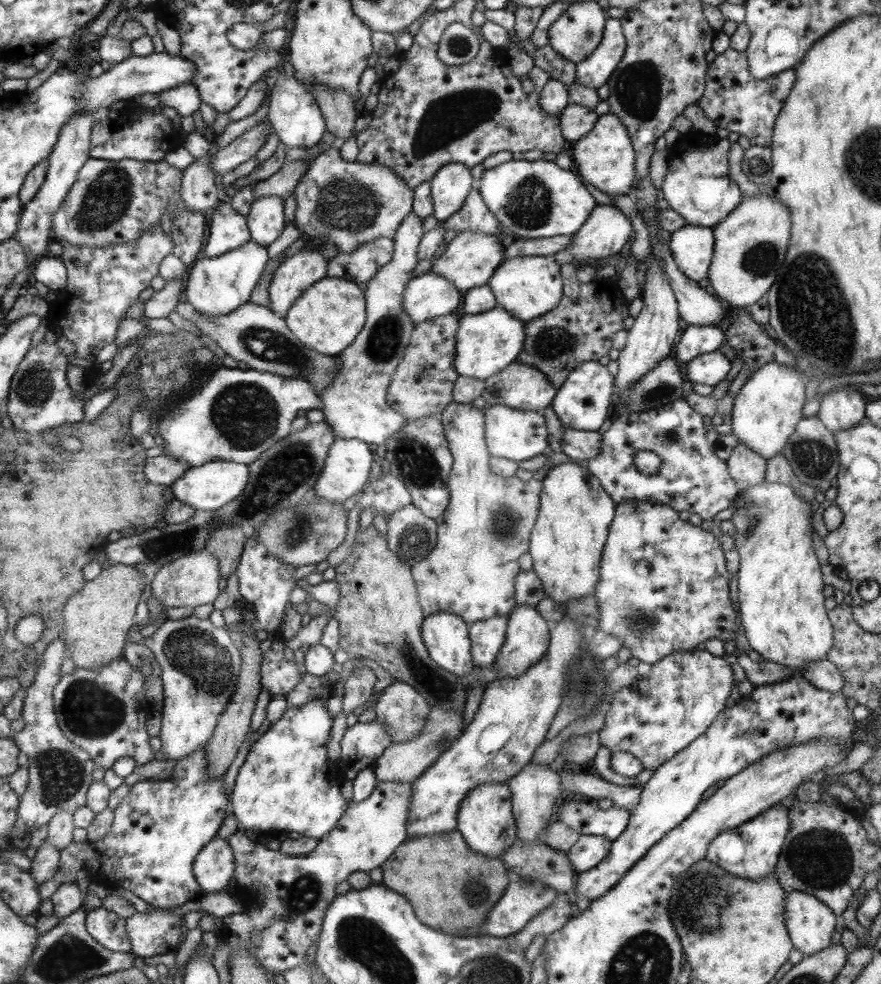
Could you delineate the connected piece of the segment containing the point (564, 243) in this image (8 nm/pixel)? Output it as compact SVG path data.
M552 236L546 238L529 238L527 240L513 239L506 245L503 260L518 256L548 256L566 248L572 242L573 236Z

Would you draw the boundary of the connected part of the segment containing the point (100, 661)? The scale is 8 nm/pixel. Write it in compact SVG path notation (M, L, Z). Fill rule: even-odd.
M106 564L98 577L88 581L88 584L70 599L65 610L65 636L69 638L69 656L77 668L101 669L124 657L128 636L134 626L134 614L147 582L147 577L136 567Z

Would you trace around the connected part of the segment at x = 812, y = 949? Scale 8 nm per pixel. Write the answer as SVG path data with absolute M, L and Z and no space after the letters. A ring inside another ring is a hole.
M795 891L787 895L787 930L791 936L791 941L794 942L794 947L804 953L804 957L816 955L832 945L832 936L834 936L837 919L824 902L810 893Z

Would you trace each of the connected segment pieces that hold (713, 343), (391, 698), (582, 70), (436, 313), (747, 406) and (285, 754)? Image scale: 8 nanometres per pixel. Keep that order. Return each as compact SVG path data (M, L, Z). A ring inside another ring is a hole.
M689 326L676 345L673 357L682 365L700 355L718 351L726 333L718 326Z
M396 681L382 691L375 711L376 720L386 725L392 742L404 742L422 732L431 706L415 688Z
M609 17L603 34L603 43L595 52L576 65L575 80L588 88L598 90L607 84L626 52L626 38L622 23Z
M428 272L408 282L403 292L403 308L417 325L452 314L462 304L463 296L451 280Z
M772 362L765 364L751 373L746 384L734 398L732 410L732 432L740 444L746 444L754 453L770 460L787 447L795 435L800 420L803 420L802 409L806 404L806 382L790 370L787 365Z
M313 700L304 706L287 707L282 717L249 748L230 798L230 812L236 816L238 828L255 830L267 836L273 831L288 831L292 836L319 841L339 825L350 804L346 804L338 788L332 788L332 772L326 762L326 742L330 738L332 718L325 704L326 701Z

